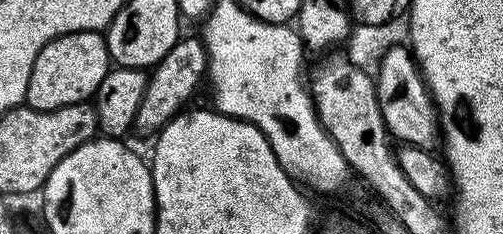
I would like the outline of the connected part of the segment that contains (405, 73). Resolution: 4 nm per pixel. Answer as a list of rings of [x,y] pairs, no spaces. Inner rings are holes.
[[[403,44],[393,46],[383,55],[379,65],[379,71],[375,77],[377,101],[381,106],[381,117],[384,119],[386,129],[392,139],[399,139],[404,145],[416,146],[424,151],[434,151],[435,144],[439,142],[439,117],[436,104],[433,103],[421,71],[413,58],[412,51]]]

